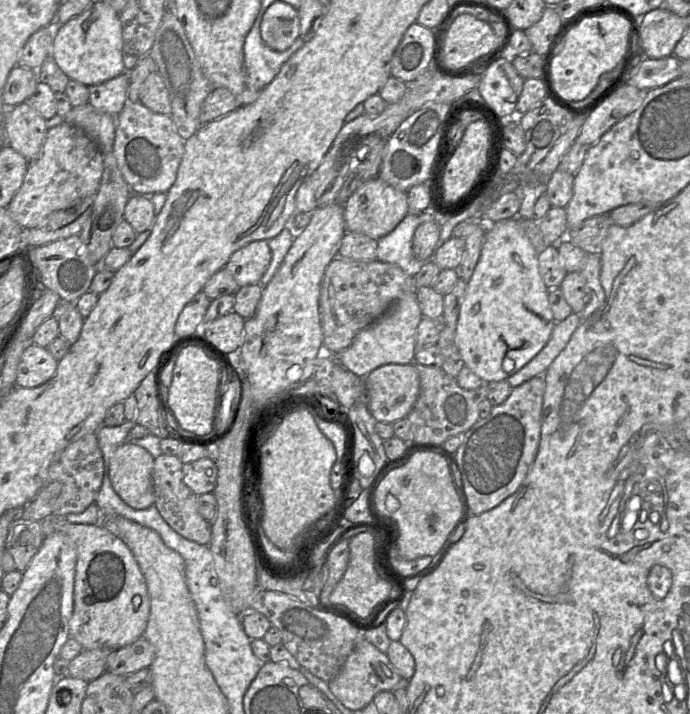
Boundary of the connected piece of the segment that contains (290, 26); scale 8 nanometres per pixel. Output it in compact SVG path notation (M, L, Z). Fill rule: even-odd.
M276 1L265 11L260 33L265 45L274 51L285 51L299 37L300 19L296 8Z

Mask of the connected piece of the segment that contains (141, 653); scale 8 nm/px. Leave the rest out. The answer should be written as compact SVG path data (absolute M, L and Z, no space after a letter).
M141 636L134 643L110 652L106 672L126 677L141 669L149 668L154 655L153 646Z

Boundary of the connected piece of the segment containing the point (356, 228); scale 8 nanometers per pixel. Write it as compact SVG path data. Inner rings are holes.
M376 177L357 189L343 206L346 232L361 233L378 240L392 232L408 214L407 192Z

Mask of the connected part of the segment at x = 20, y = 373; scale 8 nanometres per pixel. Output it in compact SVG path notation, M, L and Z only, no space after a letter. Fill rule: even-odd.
M29 343L17 367L15 386L33 388L46 383L54 376L57 364L46 347Z

